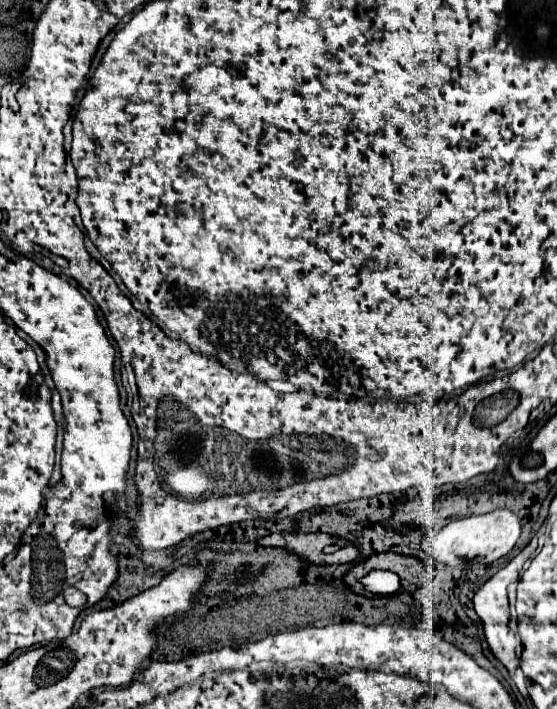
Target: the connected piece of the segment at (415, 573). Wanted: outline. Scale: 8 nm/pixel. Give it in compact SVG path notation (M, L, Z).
M384 552L384 554L374 554L370 558L366 558L364 562L360 562L358 566L354 566L348 574L346 574L346 584L356 590L356 584L362 576L366 576L372 570L390 570L396 572L402 580L400 592L414 592L416 588L420 588L428 574L426 574L426 564L414 556L402 556L402 554L394 554L394 552Z

